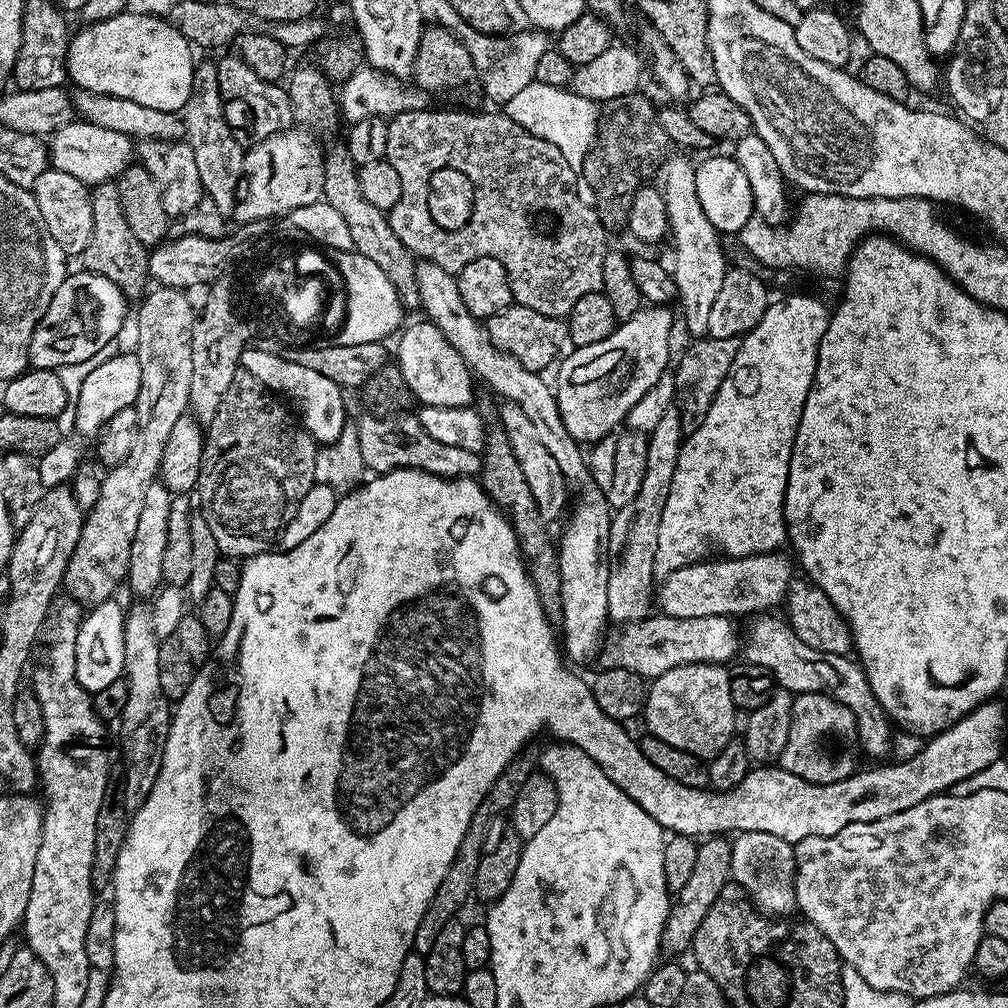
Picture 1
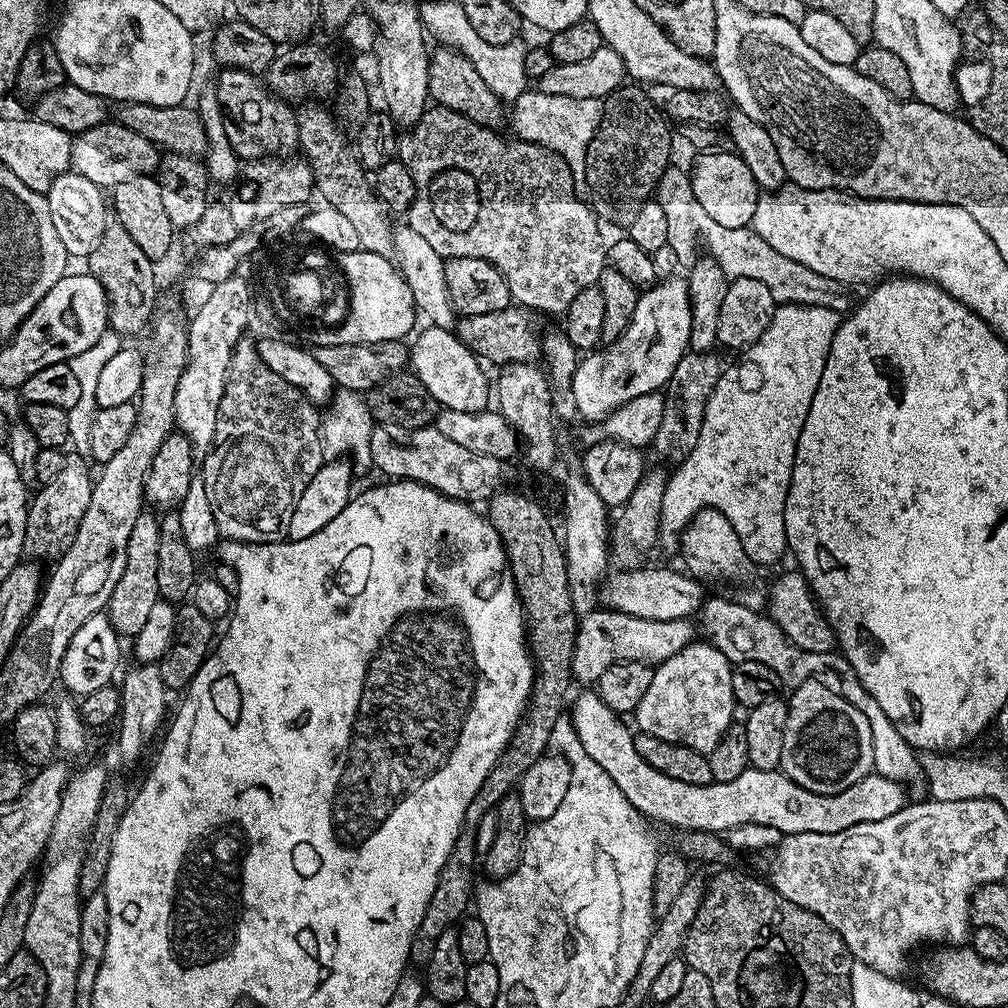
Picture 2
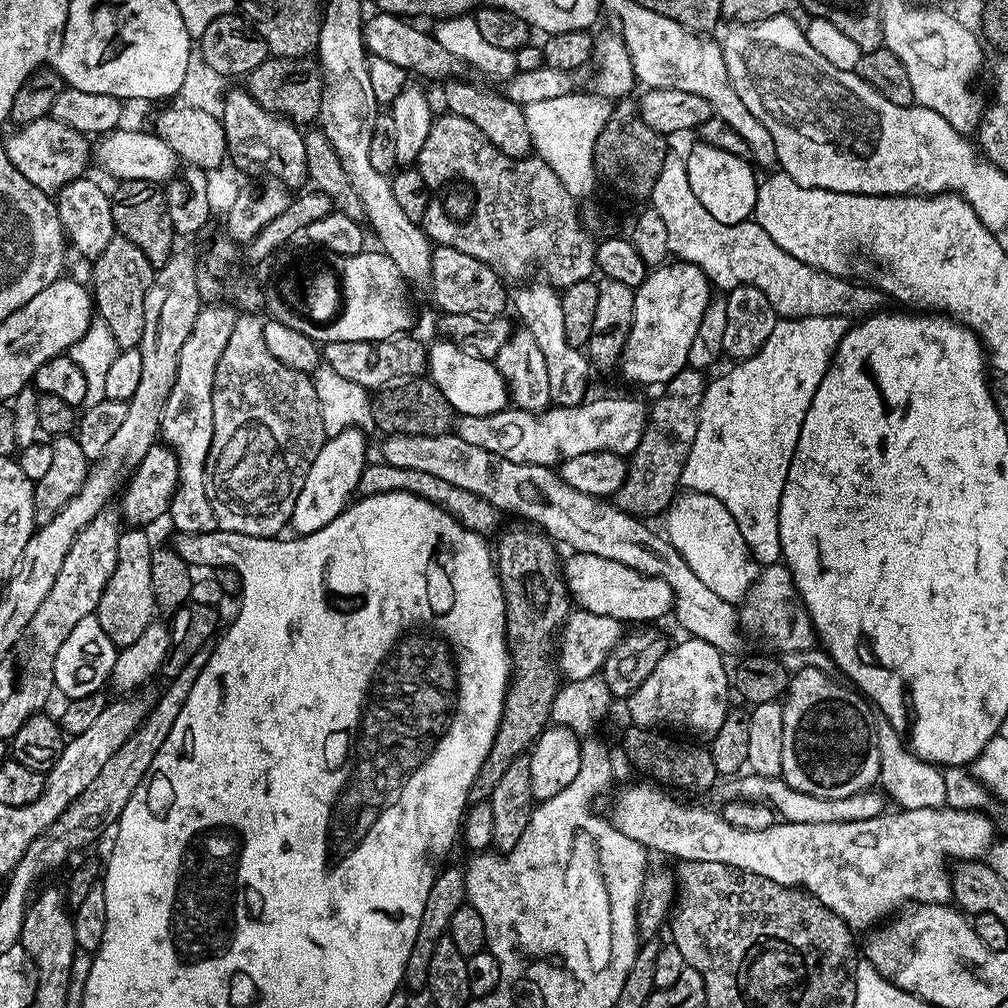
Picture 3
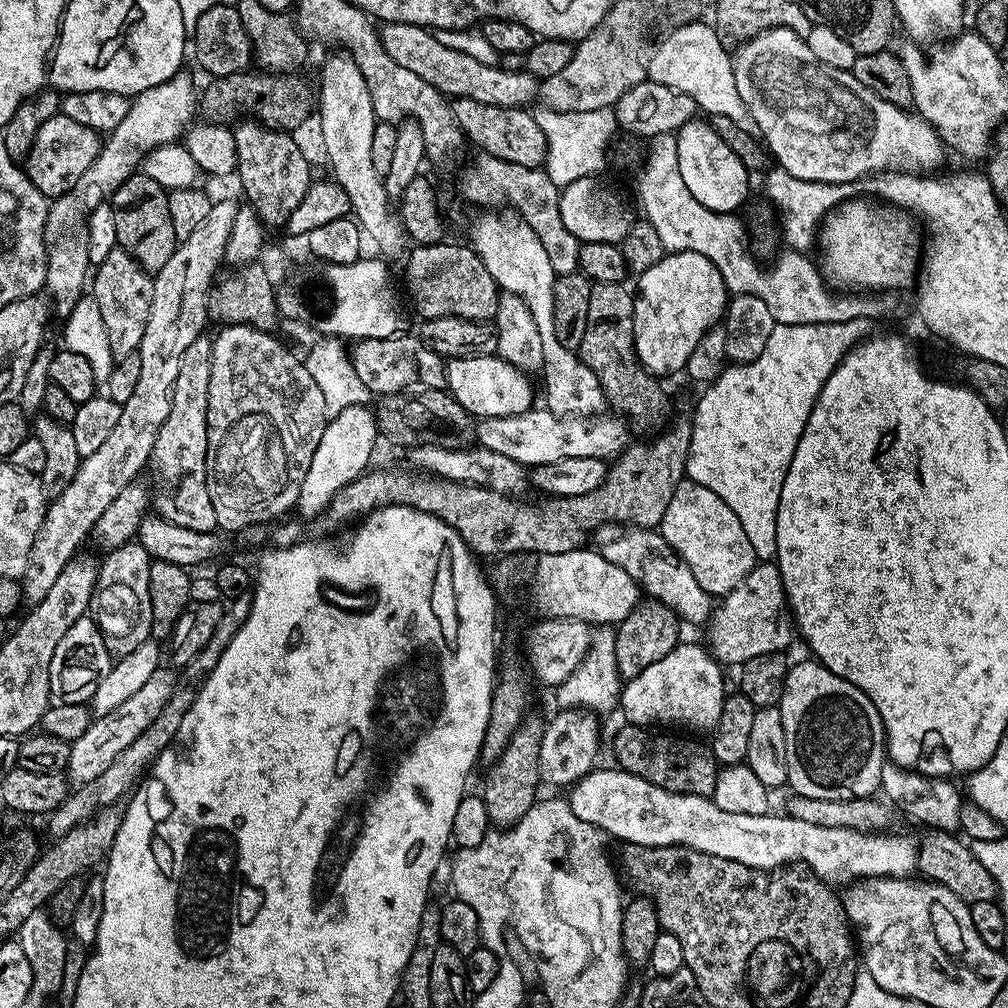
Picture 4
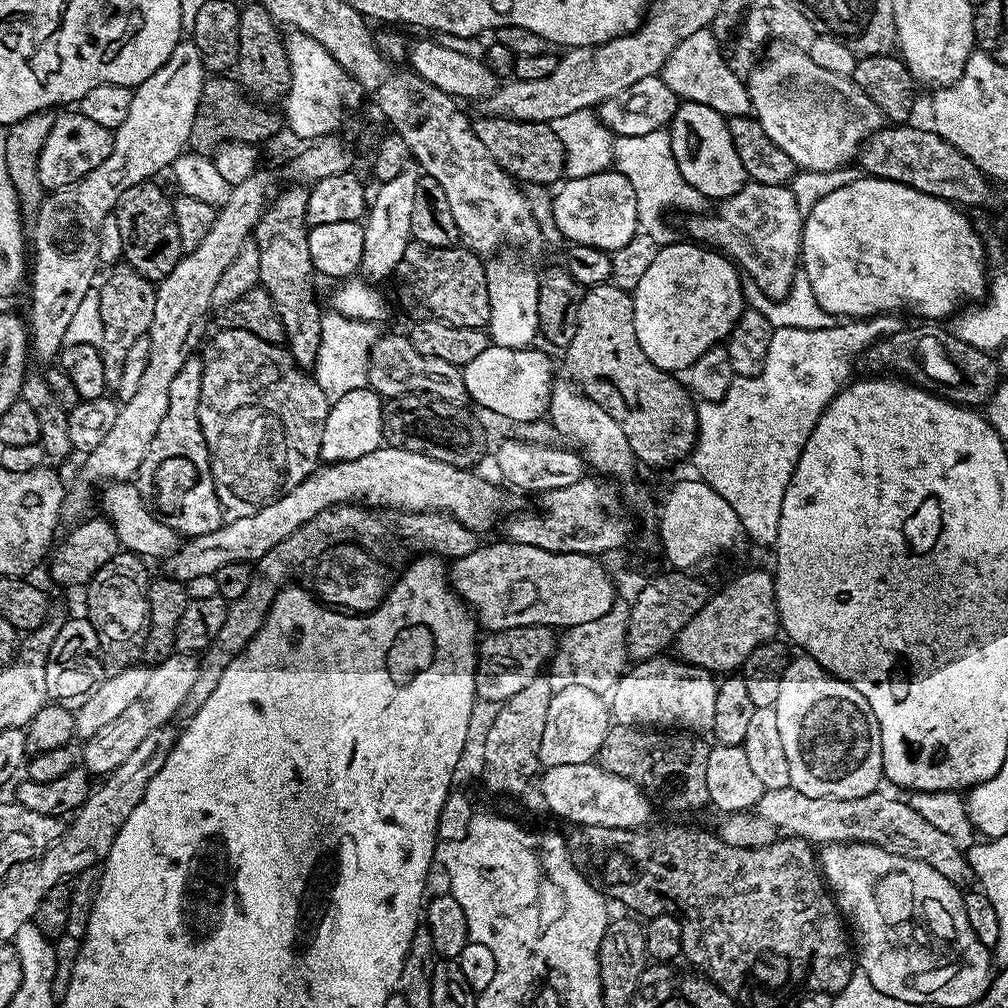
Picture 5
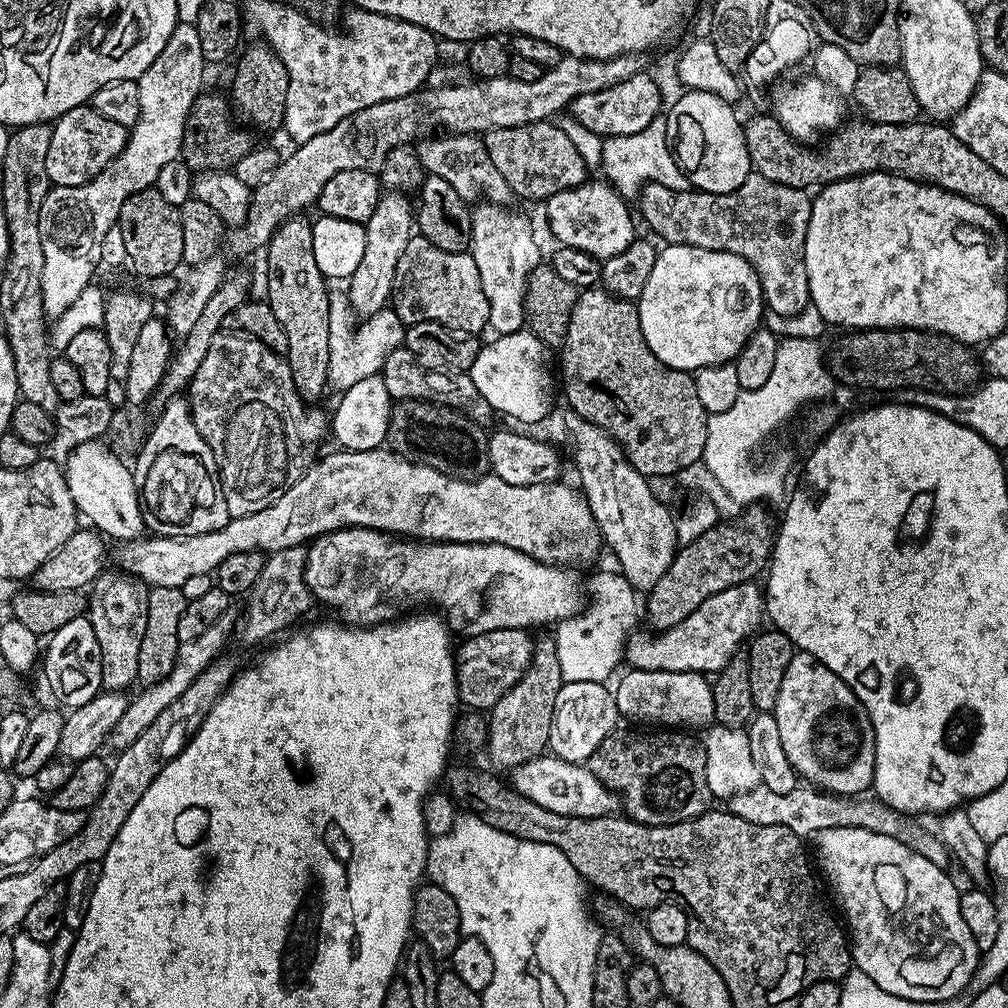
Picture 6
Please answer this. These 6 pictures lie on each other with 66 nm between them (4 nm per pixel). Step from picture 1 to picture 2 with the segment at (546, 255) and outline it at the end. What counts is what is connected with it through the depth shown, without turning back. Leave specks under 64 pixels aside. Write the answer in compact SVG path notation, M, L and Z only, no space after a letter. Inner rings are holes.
M432 106L420 115L418 122L398 140L398 159L410 170L416 186L415 202L408 208L406 224L421 234L443 259L482 258L490 262L506 278L506 286L519 307L537 313L563 314L576 295L599 281L606 267L606 239L600 233L601 221L587 203L584 205L576 197L578 180L563 158L530 141L507 140L496 131L495 127L474 122L449 108ZM451 168L464 170L477 180L480 211L478 219L466 232L446 232L430 210L429 184L440 171Z

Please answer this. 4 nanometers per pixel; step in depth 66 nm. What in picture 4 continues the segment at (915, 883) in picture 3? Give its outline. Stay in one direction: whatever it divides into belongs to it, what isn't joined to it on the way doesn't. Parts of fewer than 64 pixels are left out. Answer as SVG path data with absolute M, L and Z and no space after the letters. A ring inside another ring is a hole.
M597 766L587 772L571 785L572 793L567 793L566 799L570 810L574 810L574 814L578 814L582 822L602 829L613 841L620 840L619 842L624 844L637 844L647 848L665 848L666 846L693 848L704 854L714 854L718 858L742 862L751 868L765 870L800 865L812 871L816 877L829 886L836 886L843 876L879 878L889 875L908 878L917 871L918 844L915 839L912 841L908 836L888 836L887 831L859 832L849 828L818 826L814 822L802 822L787 814L781 814L781 816L730 814L730 810L722 810L722 806L718 806L707 796L697 796L694 792L671 792L661 784L646 782L646 778L638 778L634 774L625 772L619 766L611 767Z

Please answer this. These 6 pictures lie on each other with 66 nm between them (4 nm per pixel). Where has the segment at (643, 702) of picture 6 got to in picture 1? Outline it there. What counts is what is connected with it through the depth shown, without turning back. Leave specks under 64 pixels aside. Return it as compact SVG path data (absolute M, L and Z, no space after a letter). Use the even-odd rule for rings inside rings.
M683 664L647 685L642 719L649 733L701 758L717 756L734 738L738 709L730 698L730 672L723 664Z

